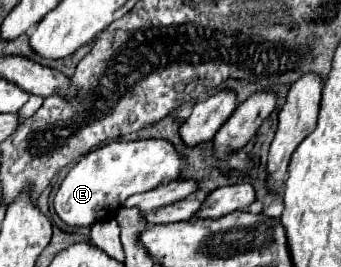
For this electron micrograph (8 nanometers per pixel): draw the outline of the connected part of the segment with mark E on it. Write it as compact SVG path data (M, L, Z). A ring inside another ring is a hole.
M164 139L108 143L104 147L98 147L92 153L88 153L86 157L82 157L70 169L70 173L66 175L66 179L62 181L62 185L54 197L56 215L66 225L90 227L98 221L110 219L120 203L122 203L122 207L136 207L140 213L148 213L148 211L160 209L164 205L170 205L174 201L186 199L196 193L196 183L186 181L186 179L176 179L182 165L184 165L184 159Z

